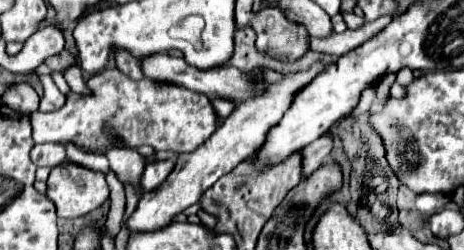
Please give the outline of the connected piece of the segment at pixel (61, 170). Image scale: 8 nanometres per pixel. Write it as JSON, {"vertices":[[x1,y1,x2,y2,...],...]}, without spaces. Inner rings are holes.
{"vertices":[[65,162,51,170,47,198,57,206,59,218,79,218,97,210,109,198,109,188,103,172]]}

